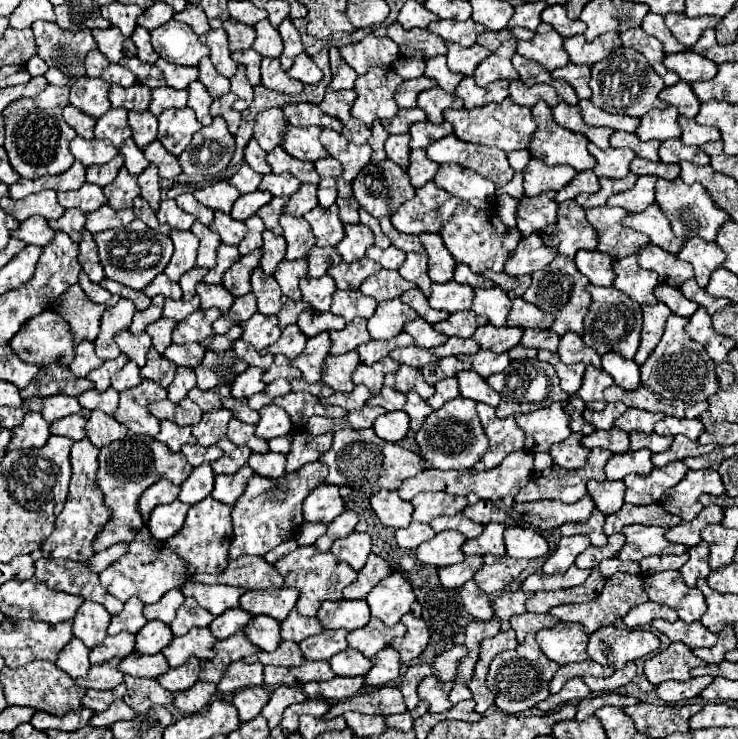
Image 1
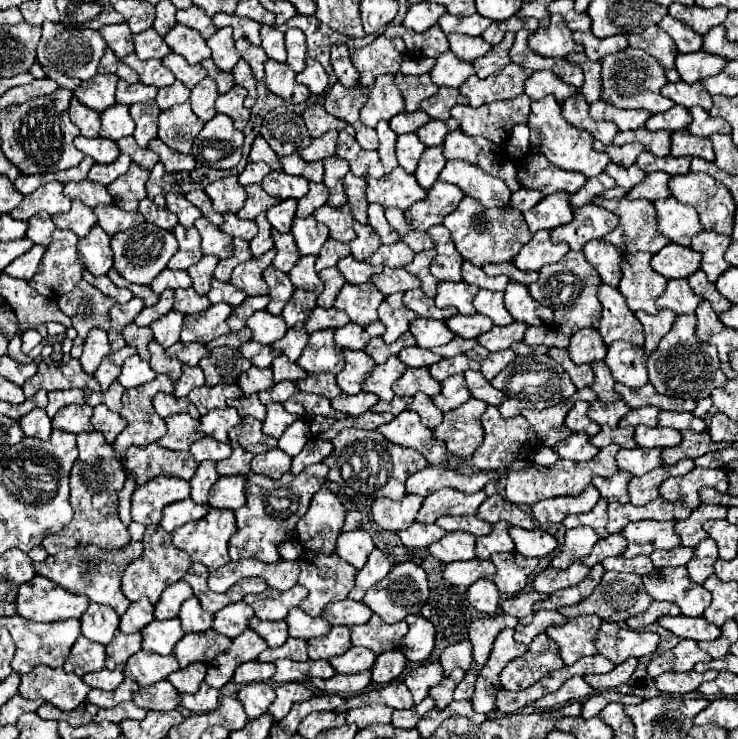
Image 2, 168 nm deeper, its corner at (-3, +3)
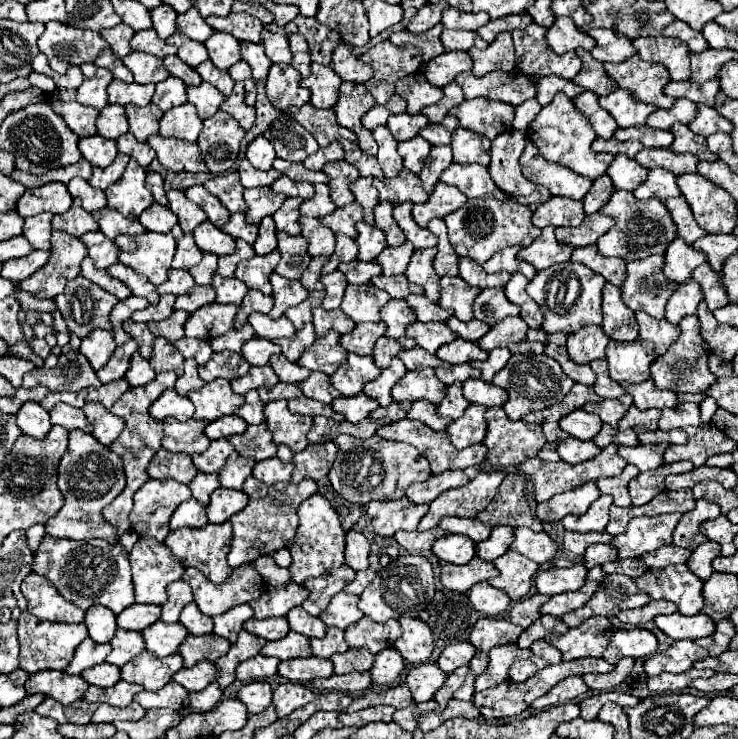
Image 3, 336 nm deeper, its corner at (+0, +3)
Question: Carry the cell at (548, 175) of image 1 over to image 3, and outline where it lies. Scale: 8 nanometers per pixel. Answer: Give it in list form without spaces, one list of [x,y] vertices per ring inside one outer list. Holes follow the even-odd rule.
[[[531,142],[521,156],[521,170],[527,180],[545,186],[553,196],[567,196],[573,200],[581,200],[593,184],[589,178],[579,176],[565,166],[543,160]]]

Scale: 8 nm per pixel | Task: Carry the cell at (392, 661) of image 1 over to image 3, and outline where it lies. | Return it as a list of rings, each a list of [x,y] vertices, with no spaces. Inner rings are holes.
[[[387,648],[375,656],[375,664],[371,668],[371,680],[379,686],[391,686],[397,676],[403,672],[405,660],[395,648]]]

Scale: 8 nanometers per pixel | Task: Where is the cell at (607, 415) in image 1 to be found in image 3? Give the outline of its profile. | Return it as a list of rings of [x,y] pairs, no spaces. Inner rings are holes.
[[[625,394],[625,396],[617,398],[617,400],[601,400],[601,402],[595,402],[595,404],[587,404],[585,410],[597,414],[601,418],[601,422],[607,422],[613,428],[617,428],[619,420],[627,414],[627,410],[629,410],[631,404],[633,404],[631,396]]]

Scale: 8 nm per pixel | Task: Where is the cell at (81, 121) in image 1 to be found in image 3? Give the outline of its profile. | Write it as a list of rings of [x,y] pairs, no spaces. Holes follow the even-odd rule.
[[[57,88],[55,92],[47,94],[47,102],[51,104],[51,108],[63,116],[65,124],[79,136],[95,136],[97,128],[95,128],[95,120],[97,120],[97,110],[91,106],[83,106],[75,100],[75,90],[61,90]]]

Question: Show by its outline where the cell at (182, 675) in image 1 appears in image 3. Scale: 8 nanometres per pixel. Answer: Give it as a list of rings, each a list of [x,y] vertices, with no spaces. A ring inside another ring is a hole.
[[[199,662],[193,668],[181,668],[173,680],[177,684],[181,684],[185,690],[193,692],[193,690],[203,690],[209,682],[213,682],[215,678],[215,666],[211,662]]]

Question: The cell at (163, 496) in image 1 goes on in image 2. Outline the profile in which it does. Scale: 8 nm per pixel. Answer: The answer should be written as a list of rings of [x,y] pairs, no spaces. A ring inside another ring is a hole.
[[[158,476],[138,486],[132,494],[132,520],[144,526],[160,524],[162,510],[178,500],[190,498],[190,484],[174,476]]]

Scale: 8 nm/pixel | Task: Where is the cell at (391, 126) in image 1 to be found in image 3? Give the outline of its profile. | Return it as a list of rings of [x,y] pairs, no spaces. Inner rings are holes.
[[[403,112],[403,114],[391,114],[391,116],[389,116],[389,122],[387,122],[387,128],[391,130],[391,134],[393,134],[399,142],[403,142],[403,140],[409,140],[409,138],[417,136],[417,132],[419,132],[421,128],[425,128],[427,124],[429,124],[427,116]]]

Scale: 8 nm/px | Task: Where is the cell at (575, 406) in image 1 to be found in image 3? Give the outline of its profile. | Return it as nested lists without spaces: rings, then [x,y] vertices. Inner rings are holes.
[[[575,410],[567,416],[563,416],[563,420],[559,422],[561,430],[565,430],[567,434],[581,438],[581,440],[593,440],[593,436],[601,430],[601,420],[595,414],[589,414],[585,410]]]

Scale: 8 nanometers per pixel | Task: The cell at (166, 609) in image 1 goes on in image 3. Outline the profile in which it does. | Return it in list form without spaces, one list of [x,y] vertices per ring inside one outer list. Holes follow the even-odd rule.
[[[183,580],[179,582],[173,582],[171,586],[167,586],[167,602],[161,606],[161,620],[163,622],[177,622],[179,620],[179,614],[181,610],[193,602],[193,592],[191,592],[191,586]]]

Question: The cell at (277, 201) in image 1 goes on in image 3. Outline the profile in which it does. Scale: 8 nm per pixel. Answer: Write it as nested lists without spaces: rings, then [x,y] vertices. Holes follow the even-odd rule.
[[[287,198],[283,202],[283,206],[273,214],[273,220],[277,224],[277,230],[283,230],[291,236],[299,234],[299,206],[301,206],[301,198]]]

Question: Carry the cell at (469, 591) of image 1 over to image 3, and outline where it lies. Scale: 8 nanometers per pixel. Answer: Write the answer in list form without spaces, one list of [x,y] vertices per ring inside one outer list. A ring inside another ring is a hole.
[[[479,582],[469,590],[469,600],[475,610],[479,610],[483,616],[499,616],[507,610],[511,604],[511,598],[489,582]]]

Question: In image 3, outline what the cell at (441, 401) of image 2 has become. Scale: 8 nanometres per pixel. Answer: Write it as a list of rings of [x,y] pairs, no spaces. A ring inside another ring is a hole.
[[[455,382],[455,384],[451,384],[451,386],[447,388],[447,396],[445,396],[443,402],[437,406],[437,412],[439,412],[441,416],[445,416],[445,418],[455,420],[455,418],[463,416],[463,412],[465,412],[467,406],[469,406],[469,402],[467,402],[467,400],[463,398],[463,394],[461,394],[461,382]]]

